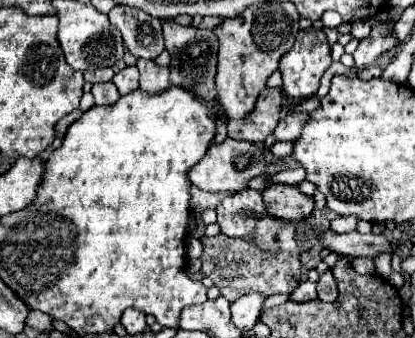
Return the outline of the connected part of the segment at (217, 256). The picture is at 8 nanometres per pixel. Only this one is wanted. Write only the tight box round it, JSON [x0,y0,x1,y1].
[190,225,302,301]

